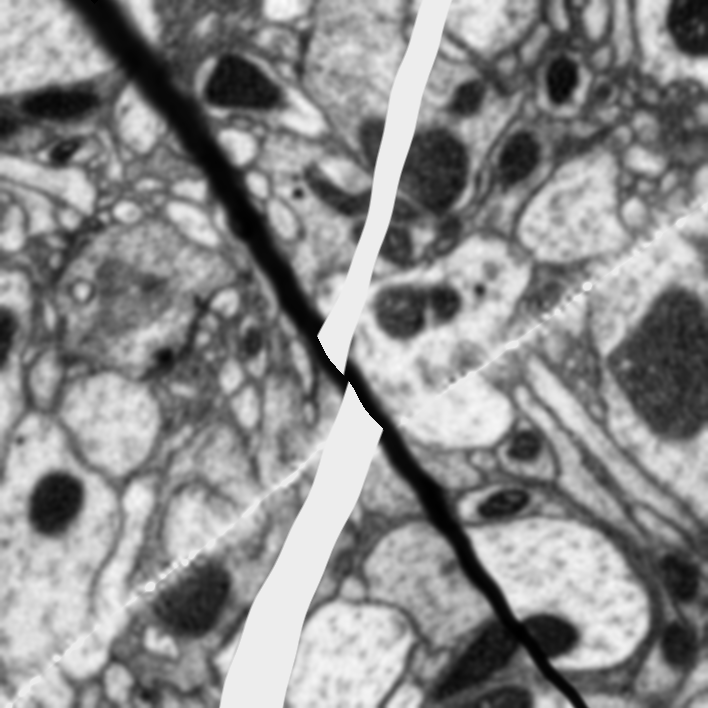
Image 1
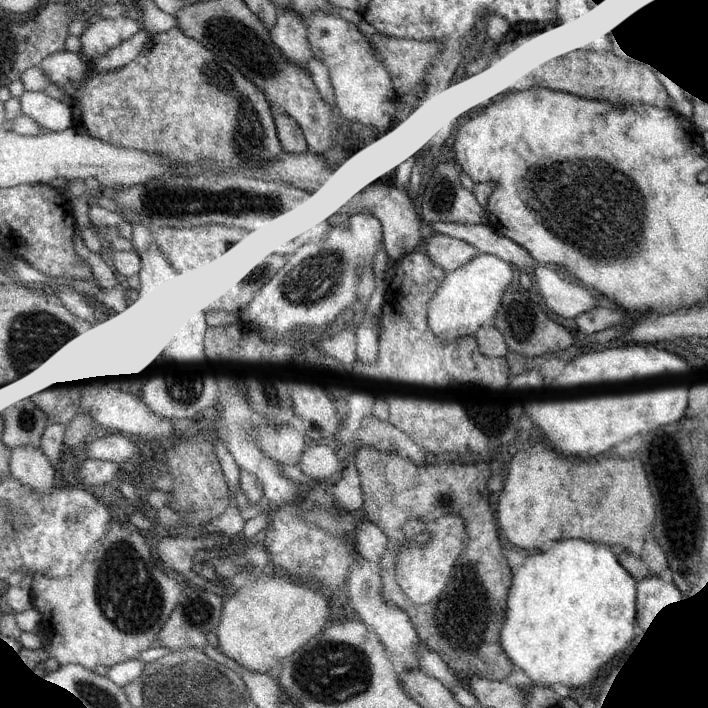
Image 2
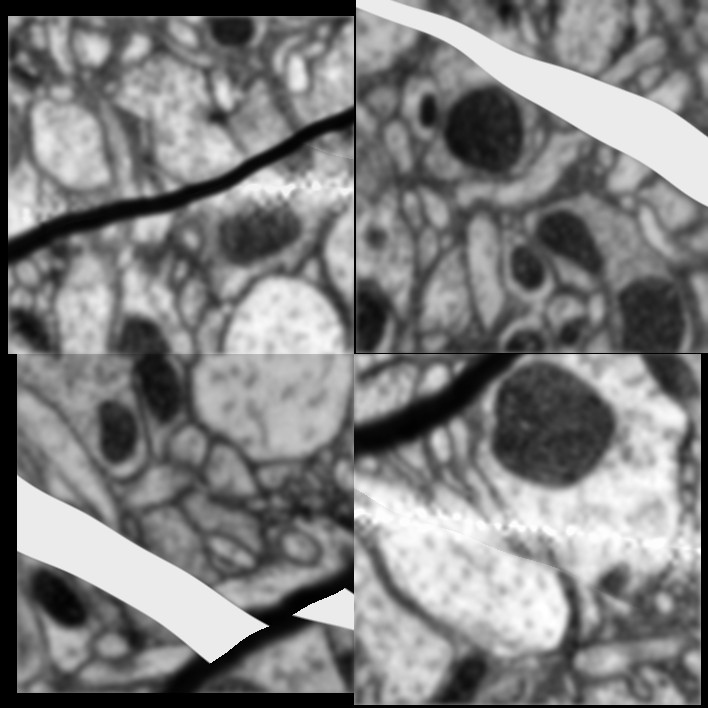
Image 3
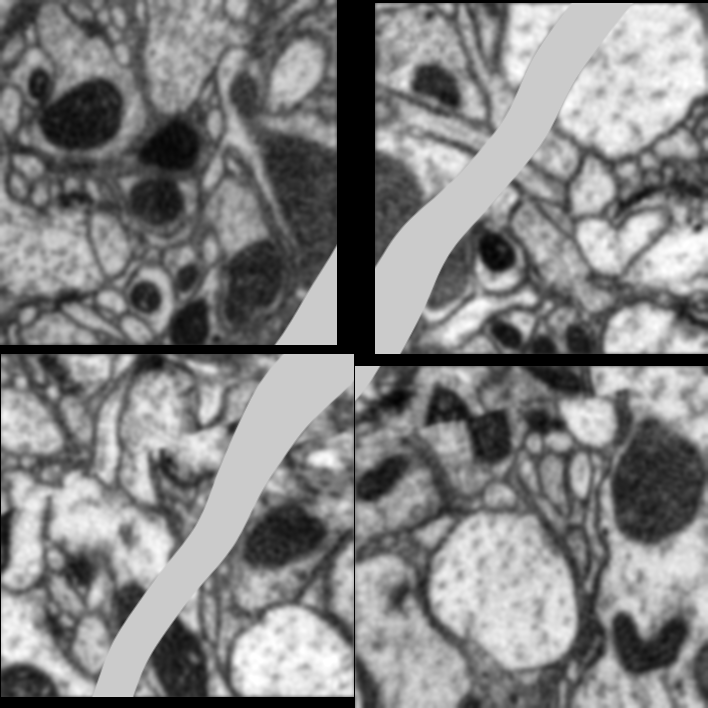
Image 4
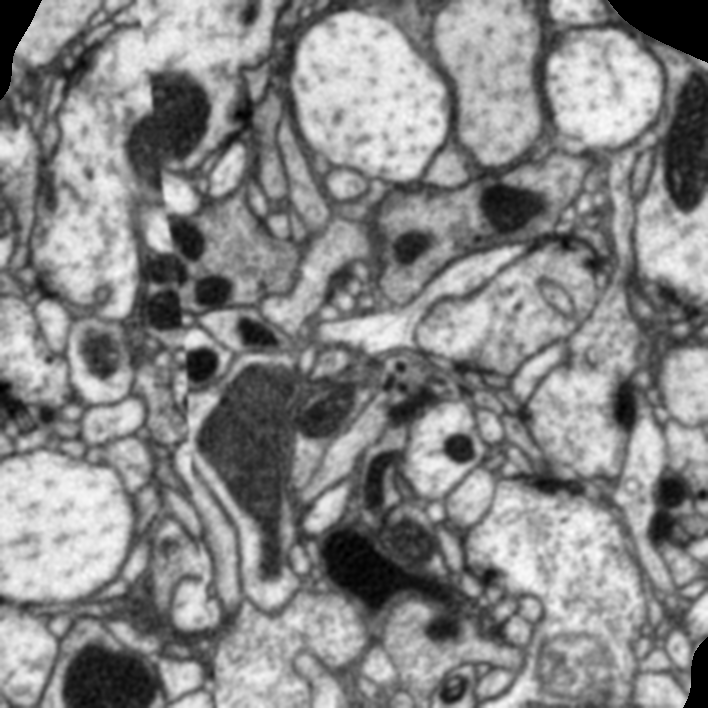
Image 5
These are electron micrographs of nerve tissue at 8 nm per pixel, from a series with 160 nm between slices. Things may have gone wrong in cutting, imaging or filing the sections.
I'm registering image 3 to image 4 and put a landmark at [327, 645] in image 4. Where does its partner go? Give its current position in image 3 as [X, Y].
[307, 324]

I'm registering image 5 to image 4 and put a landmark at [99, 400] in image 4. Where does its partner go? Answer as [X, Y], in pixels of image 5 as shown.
[585, 364]

